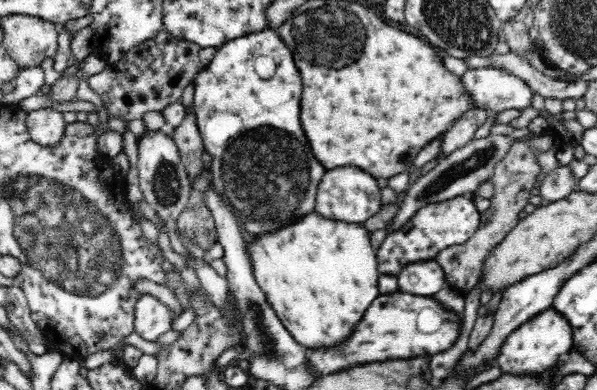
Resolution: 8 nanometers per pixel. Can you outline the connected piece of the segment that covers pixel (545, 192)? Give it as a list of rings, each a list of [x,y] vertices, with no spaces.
[[[568,165],[552,166],[552,171],[540,179],[539,194],[542,204],[555,202],[569,196],[570,192],[577,190],[578,181],[573,177]]]

